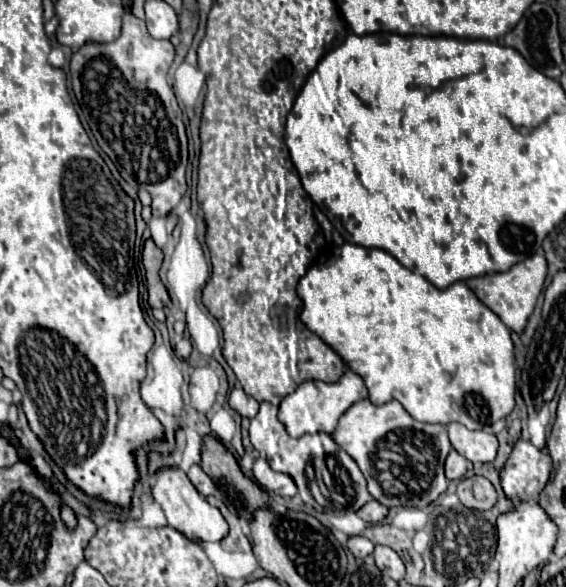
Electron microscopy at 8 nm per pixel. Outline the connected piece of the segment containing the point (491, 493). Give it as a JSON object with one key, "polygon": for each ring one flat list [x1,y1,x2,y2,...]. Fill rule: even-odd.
{"polygon":[[470,476,458,482,458,498,466,508,490,510,496,504,498,494,484,476]]}

